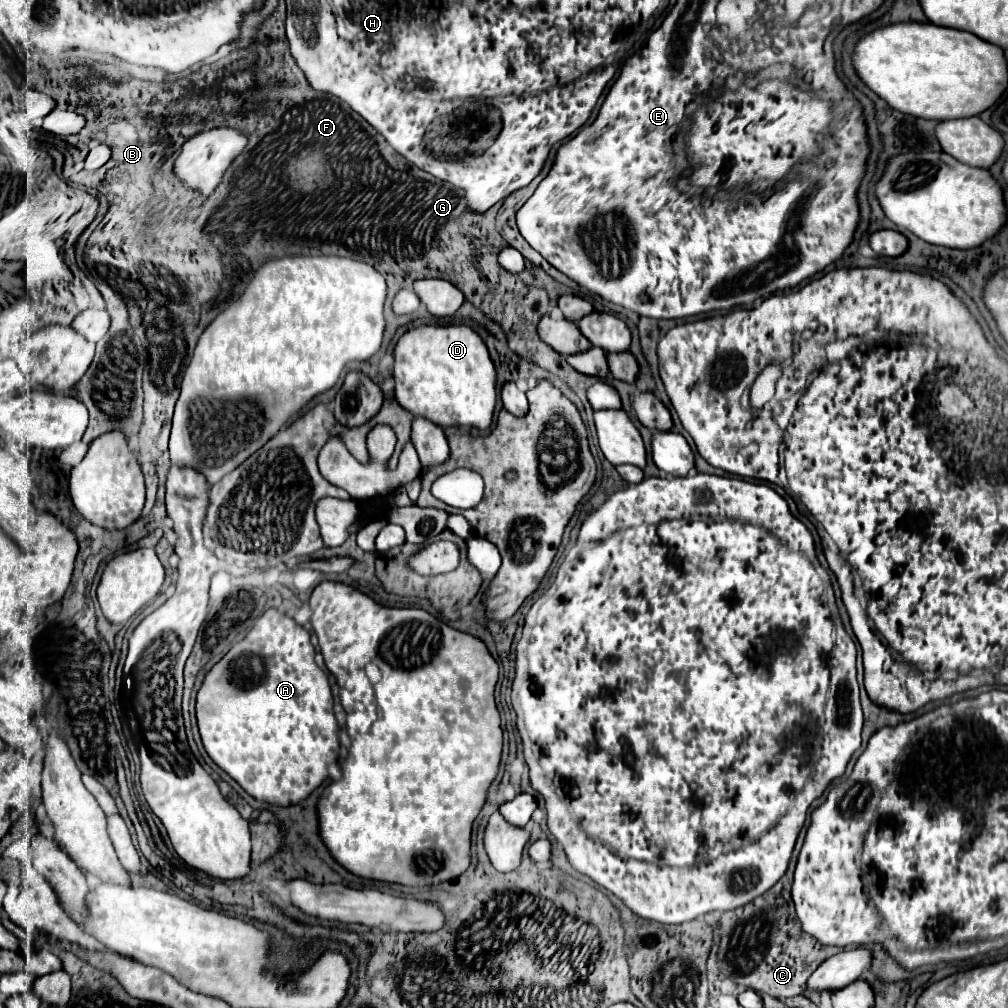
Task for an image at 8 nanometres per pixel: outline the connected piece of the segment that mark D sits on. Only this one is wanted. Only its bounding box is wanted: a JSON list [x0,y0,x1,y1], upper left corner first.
[394,326,496,430]

